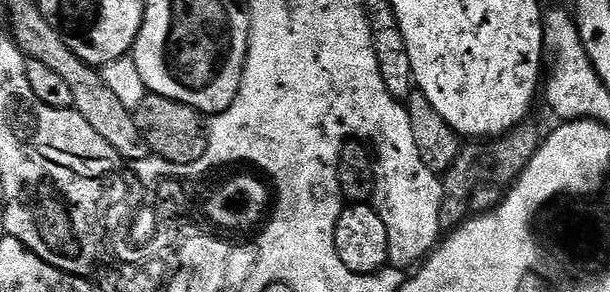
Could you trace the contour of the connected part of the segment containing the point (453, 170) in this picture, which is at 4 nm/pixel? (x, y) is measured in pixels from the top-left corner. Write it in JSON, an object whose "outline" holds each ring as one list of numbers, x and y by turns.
{"outline":[[529,124,515,126,509,134,499,138,472,140,461,145,460,155,443,175,444,199,440,209,440,224,445,231,451,232,469,217,468,206,472,197,484,186,508,188,515,183,522,171,532,163,532,158,540,149,542,134]]}

